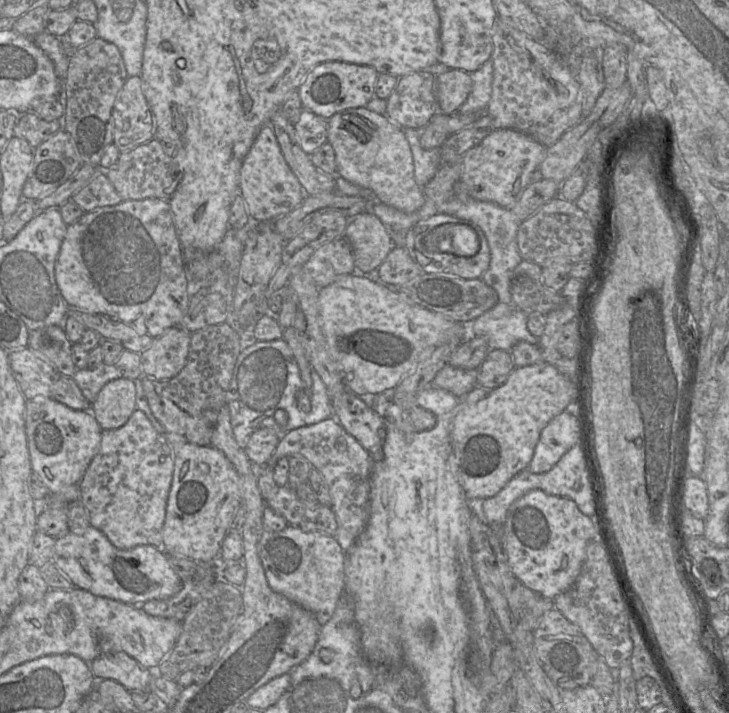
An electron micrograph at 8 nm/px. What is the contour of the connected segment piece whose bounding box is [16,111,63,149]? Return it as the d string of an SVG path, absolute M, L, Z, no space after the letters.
M32 111L19 115L17 133L35 149L63 128L62 120L45 121Z

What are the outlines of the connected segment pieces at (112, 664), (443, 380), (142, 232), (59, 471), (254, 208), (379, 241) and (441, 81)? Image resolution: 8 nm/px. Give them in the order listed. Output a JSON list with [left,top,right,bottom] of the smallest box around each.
[[91,652,156,692],[431,364,478,398],[55,198,196,338],[25,396,103,493],[239,123,306,221],[344,211,396,275],[436,69,472,113]]

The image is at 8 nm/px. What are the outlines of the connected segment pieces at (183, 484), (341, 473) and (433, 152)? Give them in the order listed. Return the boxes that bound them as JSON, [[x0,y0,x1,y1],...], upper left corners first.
[[163,433,243,563],[272,416,375,552],[402,128,440,189]]

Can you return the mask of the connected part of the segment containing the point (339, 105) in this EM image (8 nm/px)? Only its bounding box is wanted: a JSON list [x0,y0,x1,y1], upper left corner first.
[298,61,379,120]

